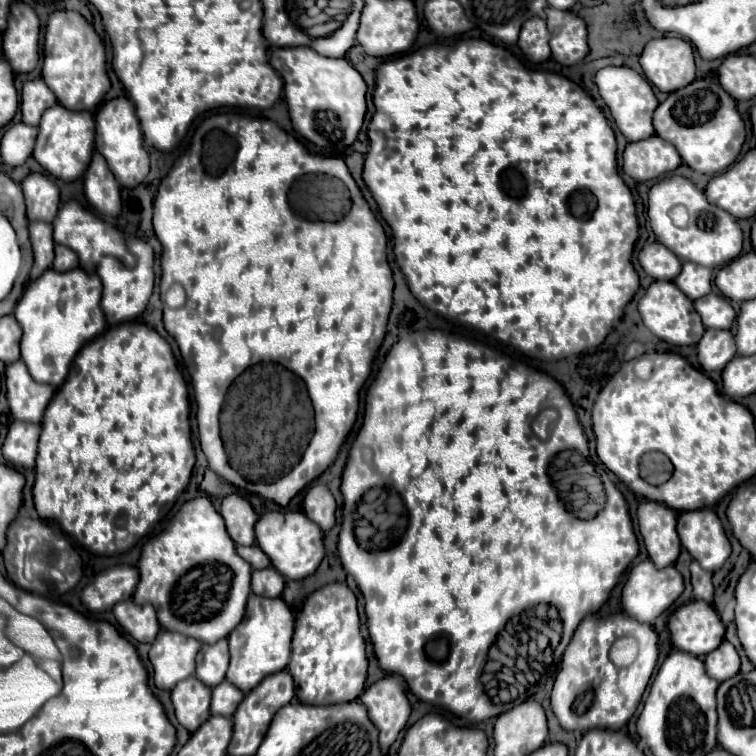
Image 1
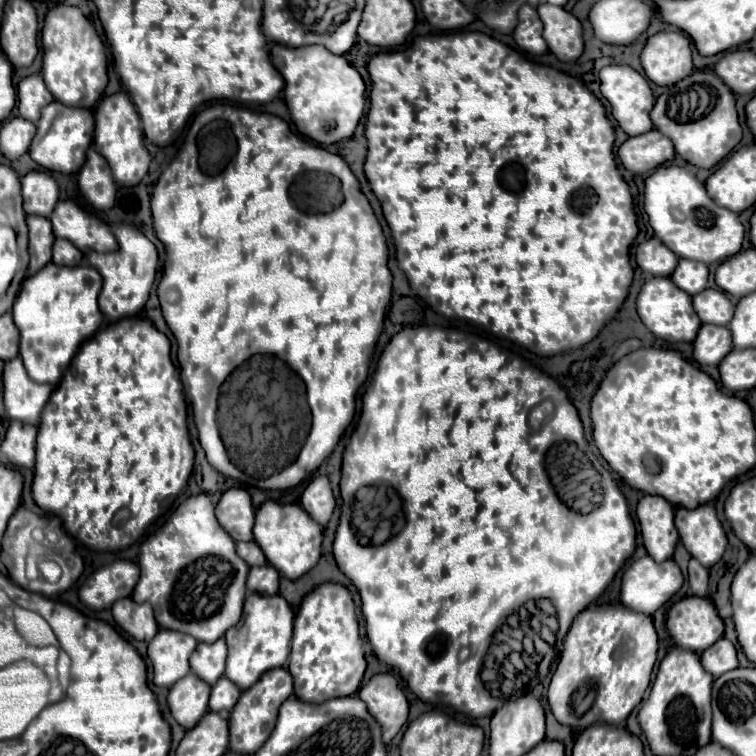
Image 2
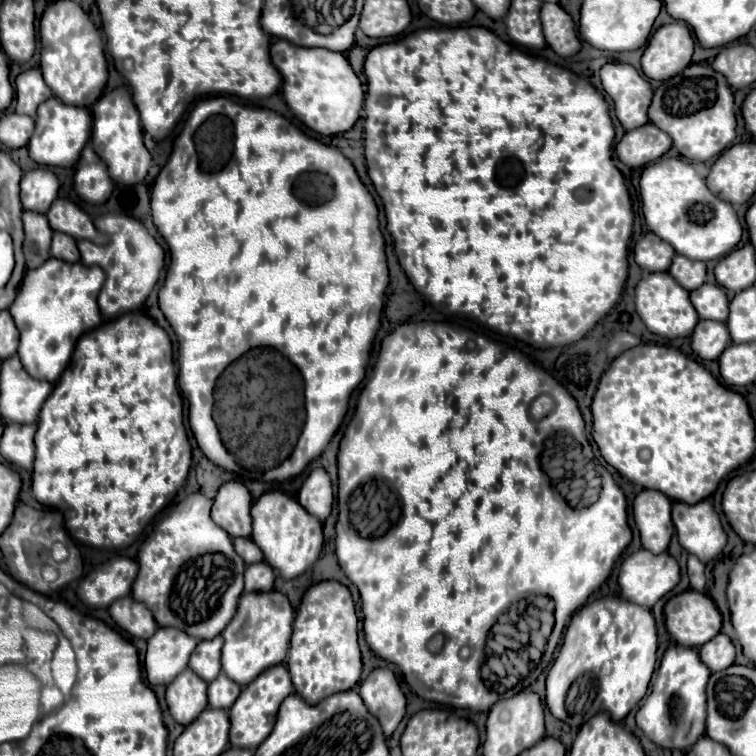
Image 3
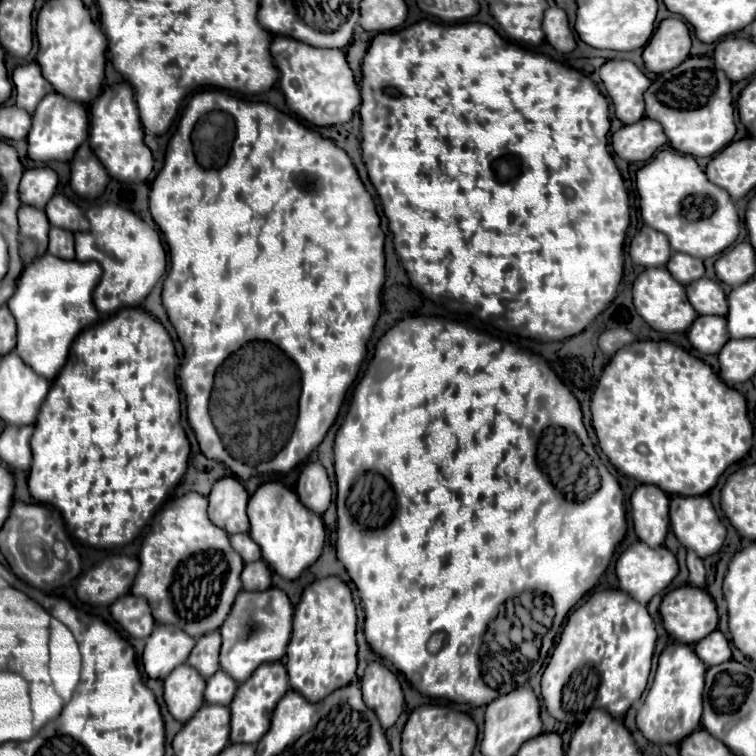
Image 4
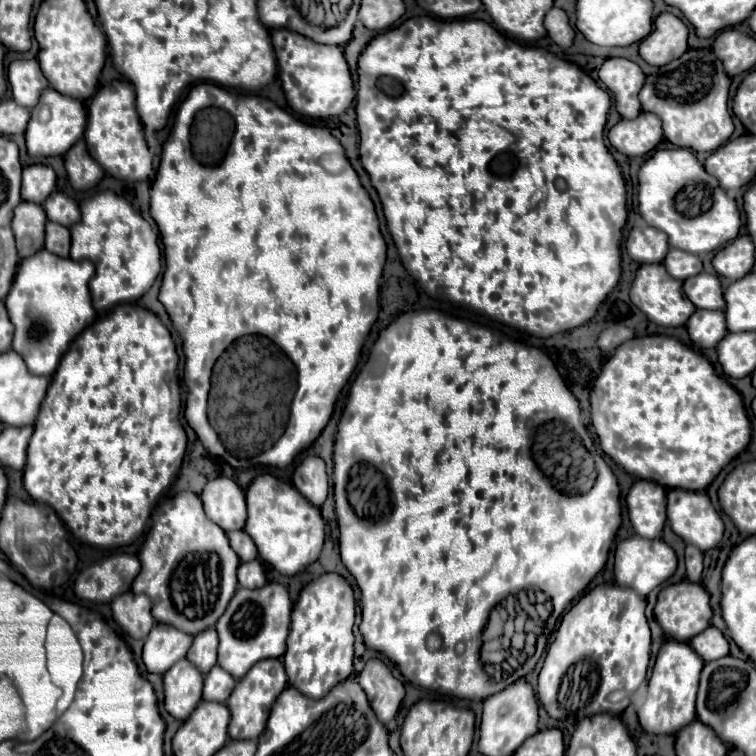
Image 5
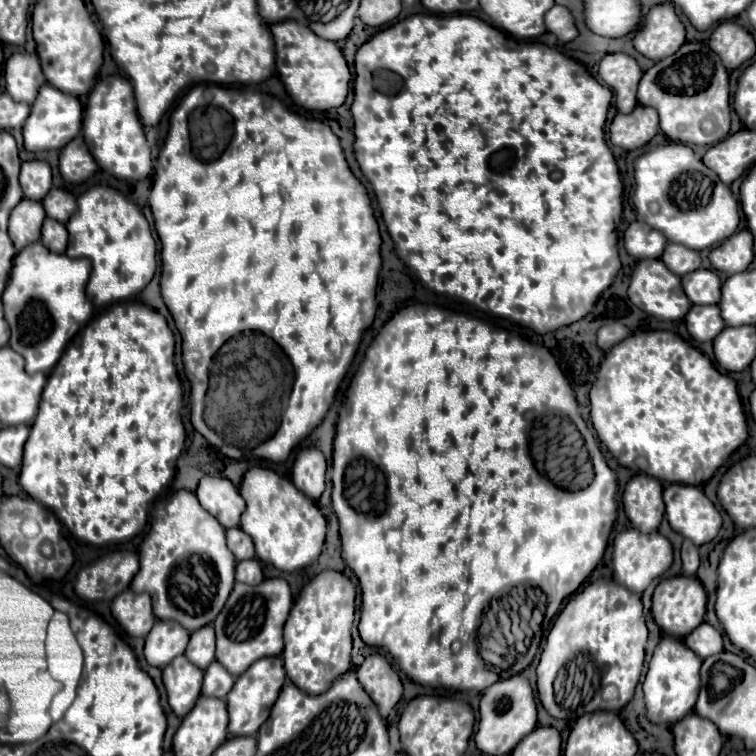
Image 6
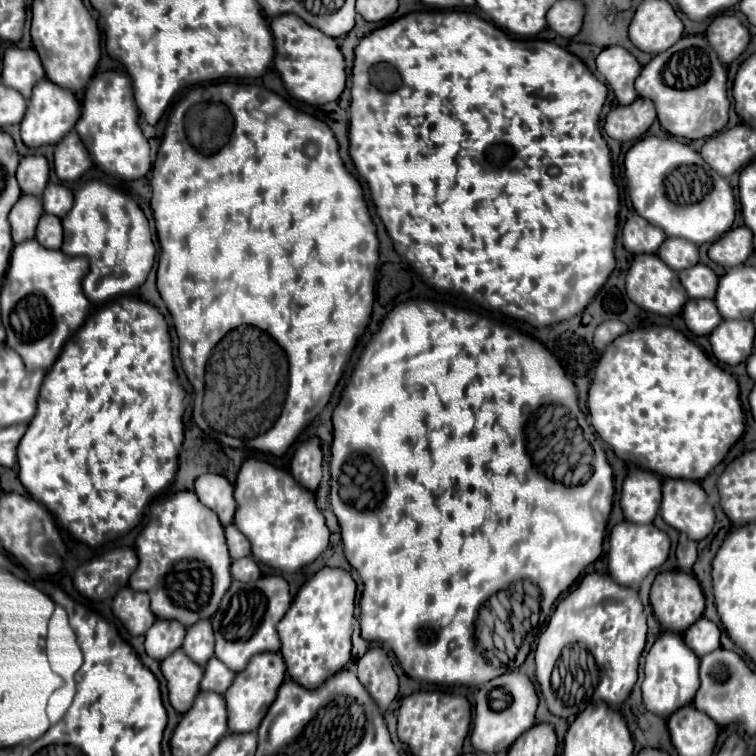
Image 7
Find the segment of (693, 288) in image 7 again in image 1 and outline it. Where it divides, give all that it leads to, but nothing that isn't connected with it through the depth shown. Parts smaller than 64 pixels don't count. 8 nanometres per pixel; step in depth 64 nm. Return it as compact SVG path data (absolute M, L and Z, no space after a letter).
M708 294L700 300L694 302L696 312L702 318L702 324L706 328L716 328L716 330L730 330L736 318L736 310L732 308L732 304L718 294Z

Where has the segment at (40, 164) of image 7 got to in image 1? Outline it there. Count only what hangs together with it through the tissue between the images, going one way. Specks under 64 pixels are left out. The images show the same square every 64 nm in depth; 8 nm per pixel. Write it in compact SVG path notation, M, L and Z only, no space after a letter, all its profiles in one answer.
M28 174L22 180L22 192L26 200L28 220L30 222L44 220L50 224L60 204L60 194L58 194L56 184L44 174Z

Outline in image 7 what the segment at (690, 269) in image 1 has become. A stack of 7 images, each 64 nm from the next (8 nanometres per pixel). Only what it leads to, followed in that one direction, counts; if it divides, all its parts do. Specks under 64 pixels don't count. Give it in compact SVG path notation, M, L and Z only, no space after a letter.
M666 238L664 244L660 246L658 256L674 272L690 268L692 264L698 264L698 248L686 240L680 240L680 238Z

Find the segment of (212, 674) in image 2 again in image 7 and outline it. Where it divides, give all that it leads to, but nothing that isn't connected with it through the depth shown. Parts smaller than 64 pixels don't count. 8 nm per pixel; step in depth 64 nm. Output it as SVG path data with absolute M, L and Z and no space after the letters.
M202 620L202 622L194 624L192 628L188 628L182 650L186 652L186 656L192 662L196 662L200 666L208 664L208 660L214 656L214 632L212 632L212 624L208 620Z

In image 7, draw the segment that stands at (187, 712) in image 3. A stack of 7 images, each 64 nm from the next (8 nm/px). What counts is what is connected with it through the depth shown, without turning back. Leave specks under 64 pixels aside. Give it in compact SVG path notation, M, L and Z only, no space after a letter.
M182 650L162 660L162 674L168 682L168 700L178 714L188 712L196 694L200 692L200 680L204 668L192 662Z

